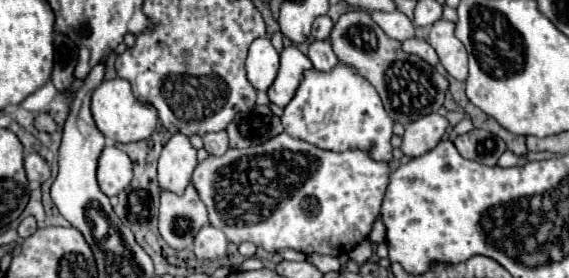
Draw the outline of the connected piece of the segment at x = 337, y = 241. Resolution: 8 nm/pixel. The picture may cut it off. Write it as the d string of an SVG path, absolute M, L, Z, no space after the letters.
M281 133L261 145L247 149L227 149L225 155L209 155L193 173L193 185L209 211L209 223L225 233L225 237L241 245L245 241L263 247L269 253L279 249L295 249L305 255L343 255L365 239L379 215L381 201L389 183L389 165L373 161L365 151L333 153L311 143Z

